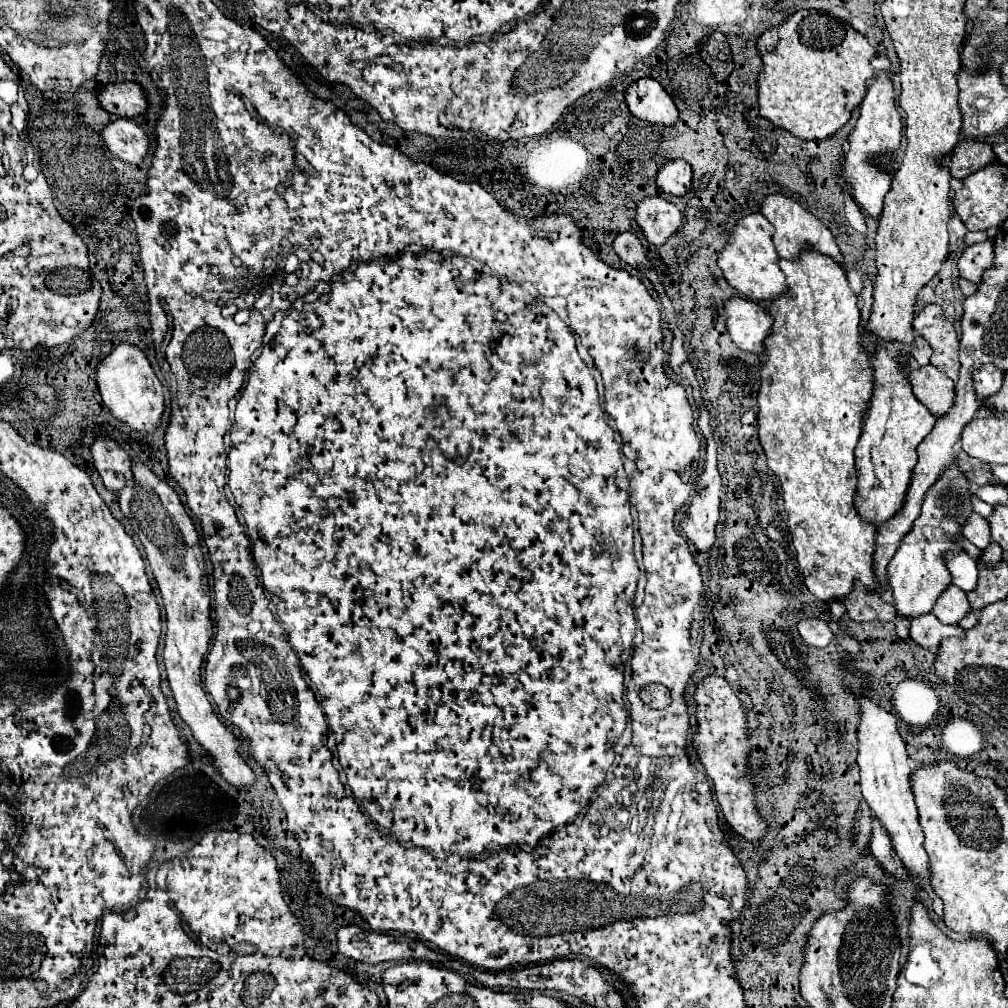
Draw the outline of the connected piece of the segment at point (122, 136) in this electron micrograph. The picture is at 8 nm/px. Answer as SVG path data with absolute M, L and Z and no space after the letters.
M114 119L102 129L104 145L126 163L142 163L148 153L148 137L132 119Z

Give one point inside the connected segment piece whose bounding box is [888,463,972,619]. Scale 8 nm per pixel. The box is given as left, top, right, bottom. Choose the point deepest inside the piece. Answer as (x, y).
(917, 574)

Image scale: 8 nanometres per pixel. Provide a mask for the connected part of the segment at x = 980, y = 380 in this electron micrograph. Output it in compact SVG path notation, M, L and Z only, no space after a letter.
M982 365L980 369L976 369L976 373L972 373L972 381L974 381L976 395L988 397L1000 389L1004 381L1004 371L996 369L994 365Z

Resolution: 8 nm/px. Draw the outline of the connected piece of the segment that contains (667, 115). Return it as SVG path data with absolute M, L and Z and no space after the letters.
M650 77L638 79L626 89L624 99L630 113L638 119L662 125L674 125L678 121L678 109L672 97L656 79Z

